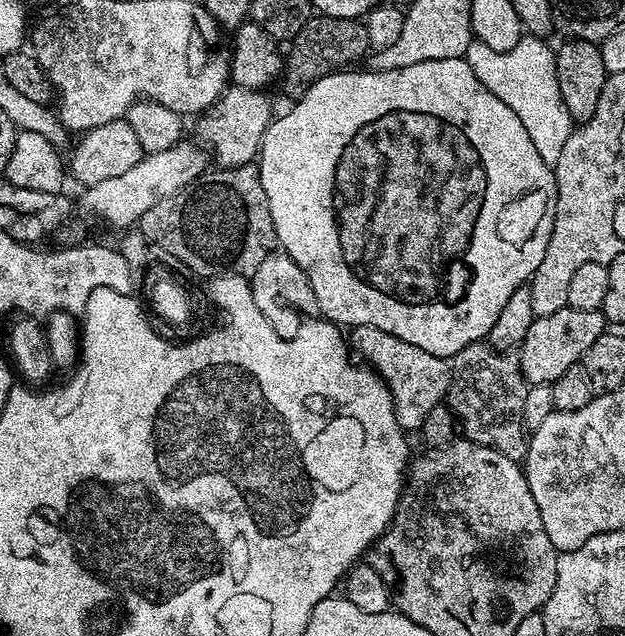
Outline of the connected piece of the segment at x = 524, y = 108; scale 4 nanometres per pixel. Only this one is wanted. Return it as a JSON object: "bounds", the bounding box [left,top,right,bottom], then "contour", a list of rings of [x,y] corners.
{"bounds":[466,34,574,165],"contour":[[[525,34],[512,49],[505,52],[495,52],[489,45],[479,41],[473,41],[468,47],[466,56],[470,69],[474,69],[474,77],[498,97],[498,101],[503,101],[514,113],[518,113],[518,121],[526,125],[526,133],[530,133],[530,141],[534,141],[534,149],[550,165],[555,165],[558,157],[562,157],[562,149],[566,149],[566,141],[572,136],[574,121],[566,109],[566,101],[562,101],[562,89],[558,89],[558,73],[556,72],[556,52],[550,46],[547,47],[543,38],[535,35]]]}

